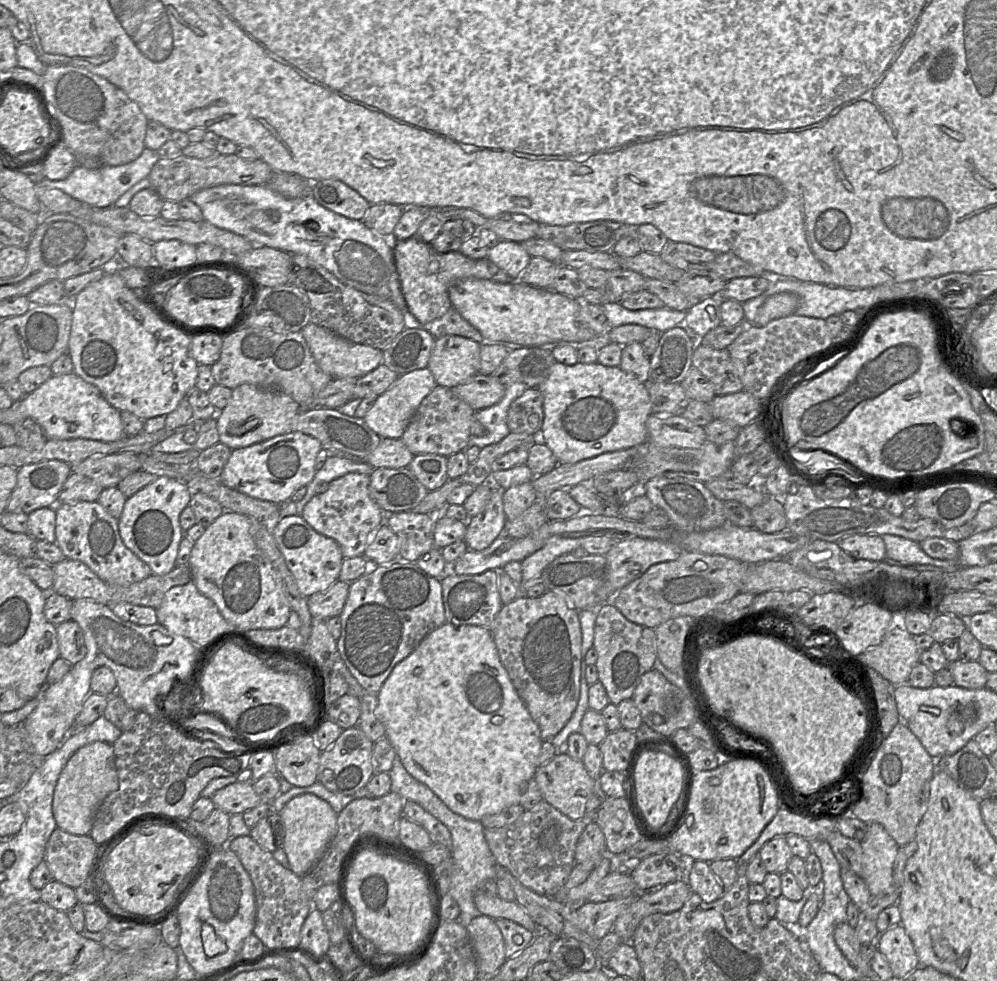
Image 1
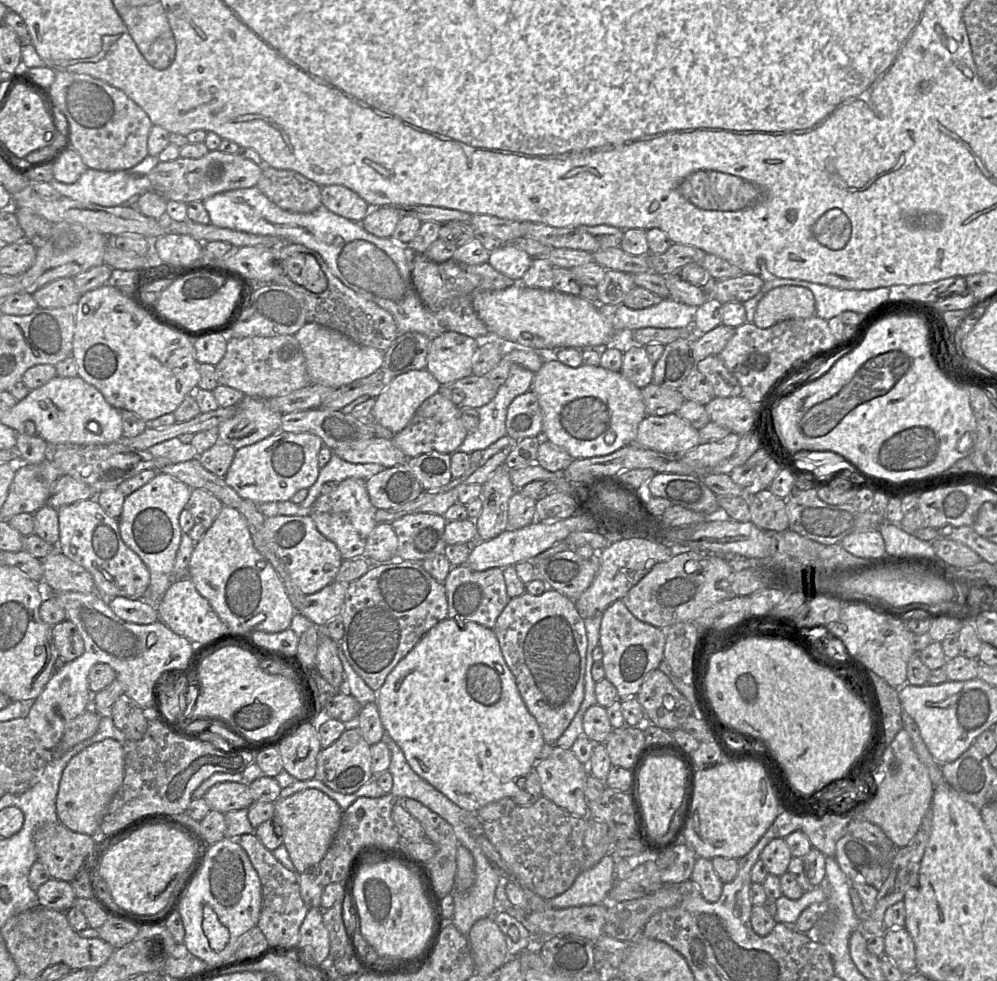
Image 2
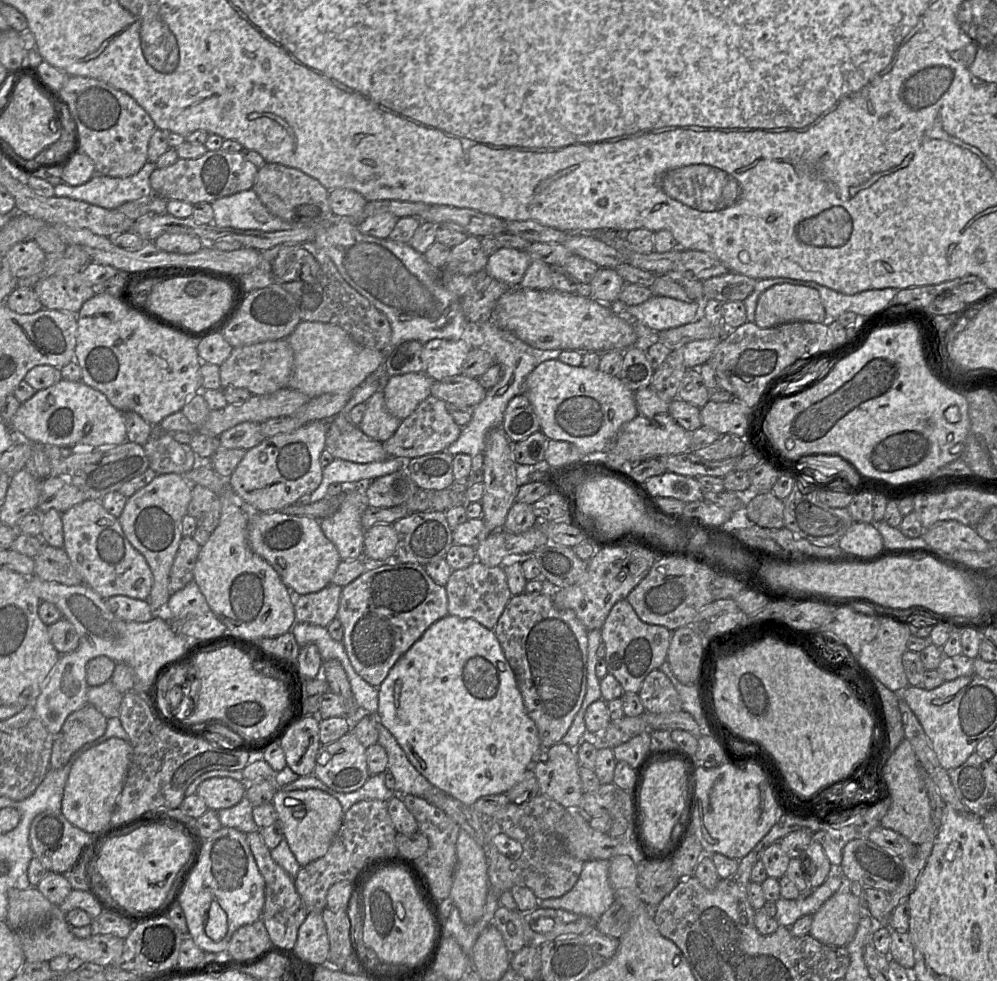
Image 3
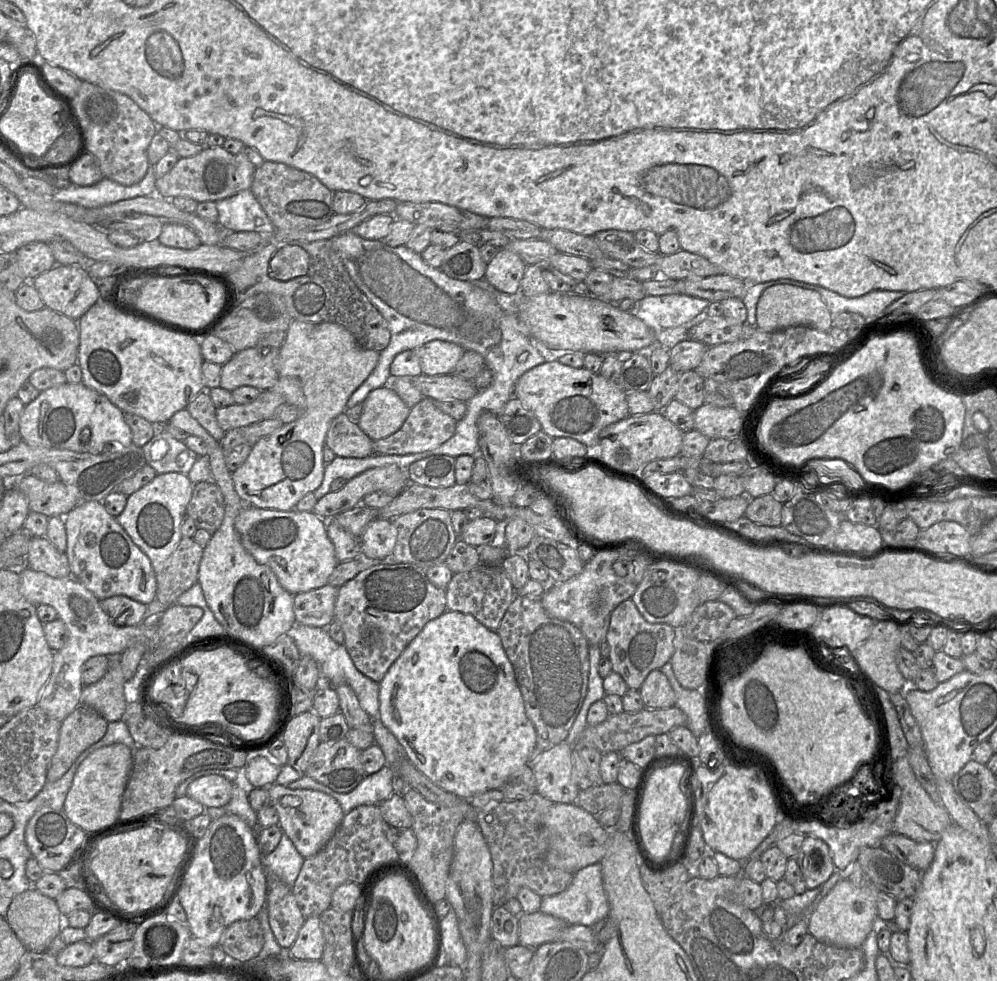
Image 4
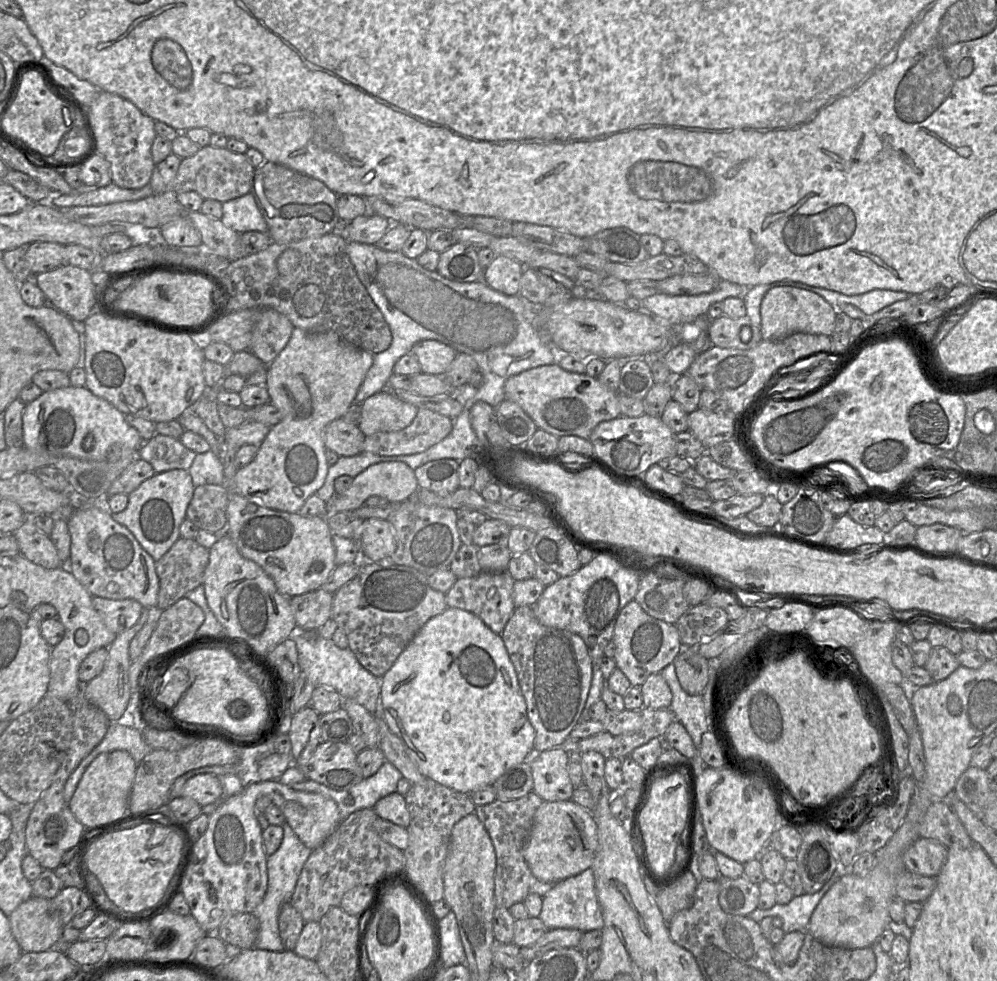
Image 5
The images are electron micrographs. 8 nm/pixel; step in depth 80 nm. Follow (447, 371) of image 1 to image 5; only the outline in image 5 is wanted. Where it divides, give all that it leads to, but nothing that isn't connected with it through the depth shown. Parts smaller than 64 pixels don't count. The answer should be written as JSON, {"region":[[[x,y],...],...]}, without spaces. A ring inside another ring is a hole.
{"region":[[[422,340],[413,346],[411,353],[418,360],[423,374],[443,376],[458,351],[437,340]]]}

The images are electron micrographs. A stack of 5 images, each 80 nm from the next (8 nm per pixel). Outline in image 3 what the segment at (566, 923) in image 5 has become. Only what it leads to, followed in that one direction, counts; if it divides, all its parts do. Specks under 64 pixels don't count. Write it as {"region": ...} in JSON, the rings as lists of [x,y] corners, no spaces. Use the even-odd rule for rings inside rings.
{"region":[[[610,860],[584,862],[574,886],[558,898],[539,900],[539,907],[566,910],[598,920],[614,903],[615,893],[609,880]]]}

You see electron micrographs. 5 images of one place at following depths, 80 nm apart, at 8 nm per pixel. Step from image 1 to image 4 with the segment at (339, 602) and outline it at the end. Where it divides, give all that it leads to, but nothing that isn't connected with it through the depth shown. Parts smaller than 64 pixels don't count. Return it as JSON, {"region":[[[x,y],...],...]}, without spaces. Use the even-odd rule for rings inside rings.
{"region":[[[327,584],[318,589],[294,595],[293,609],[296,622],[309,627],[327,628],[335,620],[334,608],[338,589],[339,588]]]}

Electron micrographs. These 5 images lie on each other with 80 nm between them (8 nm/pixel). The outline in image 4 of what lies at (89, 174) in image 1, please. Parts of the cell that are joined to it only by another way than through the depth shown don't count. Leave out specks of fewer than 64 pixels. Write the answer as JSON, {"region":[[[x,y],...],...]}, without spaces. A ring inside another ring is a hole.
{"region":[[[150,165],[144,178],[136,184],[125,186],[103,177],[93,185],[71,184],[67,188],[55,189],[52,198],[86,208],[95,208],[137,196],[153,195],[156,193],[155,182],[154,165]]]}

